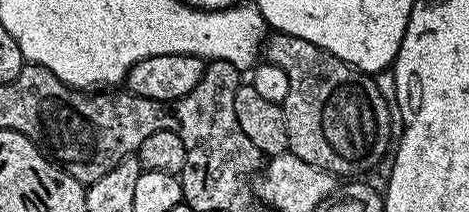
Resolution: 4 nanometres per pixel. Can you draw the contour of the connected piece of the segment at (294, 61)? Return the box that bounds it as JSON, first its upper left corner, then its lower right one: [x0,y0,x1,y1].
[263,33,391,177]

